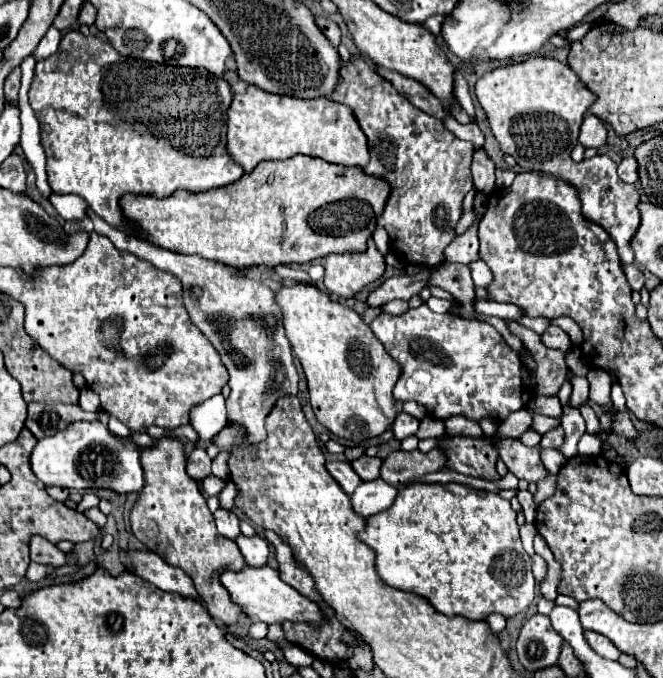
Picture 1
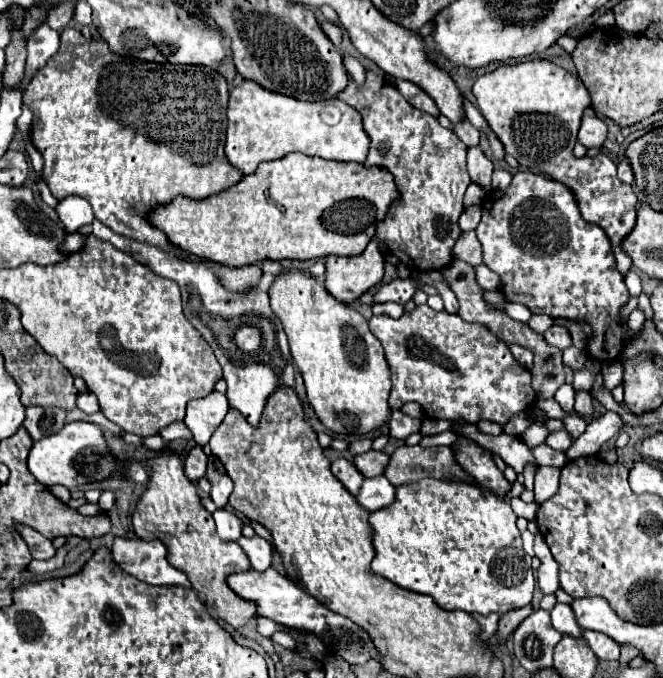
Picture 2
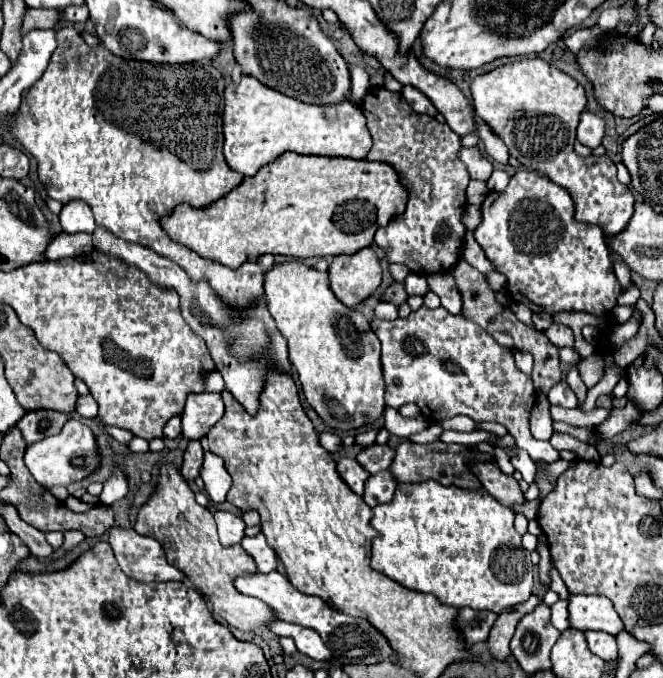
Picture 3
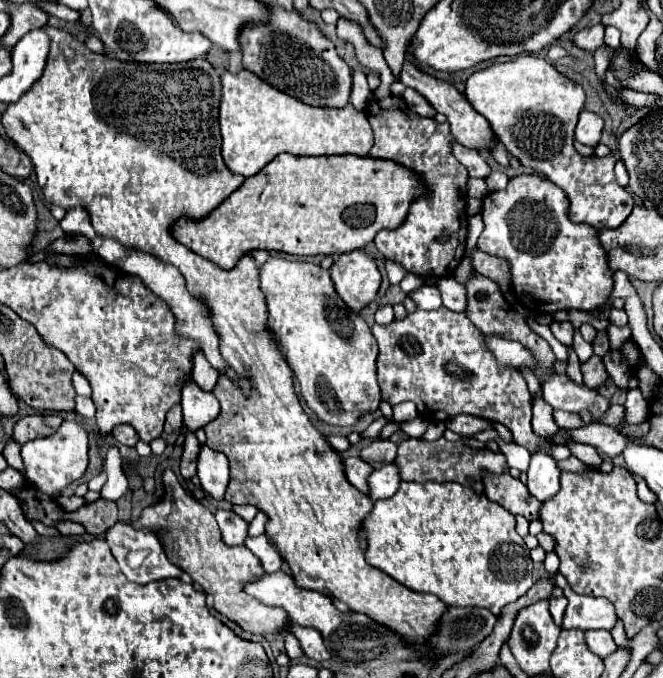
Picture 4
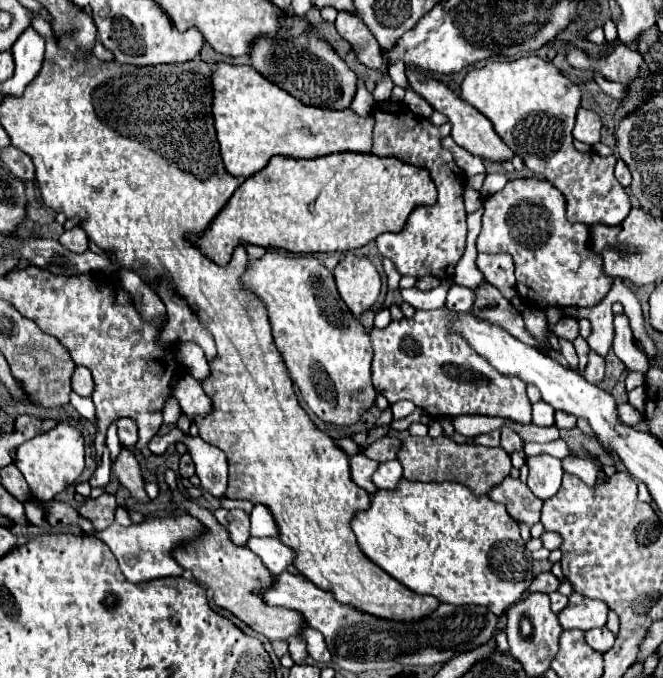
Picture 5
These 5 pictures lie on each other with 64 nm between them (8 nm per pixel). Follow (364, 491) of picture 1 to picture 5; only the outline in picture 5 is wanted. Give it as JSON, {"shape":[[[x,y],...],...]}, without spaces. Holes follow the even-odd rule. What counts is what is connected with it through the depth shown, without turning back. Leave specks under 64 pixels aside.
{"shape":[[[390,460],[388,464],[380,464],[372,474],[372,482],[378,490],[394,490],[402,478],[402,468],[398,460]]]}

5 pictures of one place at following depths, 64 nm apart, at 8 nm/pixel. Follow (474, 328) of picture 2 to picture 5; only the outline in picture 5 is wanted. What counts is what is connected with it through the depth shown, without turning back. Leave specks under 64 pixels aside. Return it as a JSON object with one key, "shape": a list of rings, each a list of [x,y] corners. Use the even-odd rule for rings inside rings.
{"shape":[[[416,310],[412,318],[402,318],[400,322],[390,322],[386,328],[370,330],[372,346],[374,346],[374,362],[372,362],[372,382],[374,388],[386,396],[390,404],[400,400],[412,400],[418,408],[422,408],[428,416],[438,418],[456,418],[460,414],[484,414],[508,418],[518,424],[530,424],[532,408],[526,396],[526,384],[516,376],[502,376],[480,356],[460,334],[450,332],[448,328],[448,312],[440,310]]]}

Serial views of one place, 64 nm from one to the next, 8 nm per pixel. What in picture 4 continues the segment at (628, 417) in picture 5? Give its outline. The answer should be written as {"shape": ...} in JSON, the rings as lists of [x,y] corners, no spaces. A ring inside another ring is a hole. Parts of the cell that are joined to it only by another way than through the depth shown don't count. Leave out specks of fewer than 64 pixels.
{"shape":[[[610,404],[610,407],[604,416],[602,416],[602,422],[605,425],[612,426],[617,430],[623,426],[625,409],[622,405]]]}

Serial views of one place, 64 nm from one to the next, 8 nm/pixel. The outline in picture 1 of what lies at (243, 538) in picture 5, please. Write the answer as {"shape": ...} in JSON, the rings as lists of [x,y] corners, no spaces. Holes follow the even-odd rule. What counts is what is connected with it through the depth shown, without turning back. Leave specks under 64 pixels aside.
{"shape":[[[218,508],[218,510],[214,512],[214,518],[216,518],[218,532],[220,532],[222,536],[226,536],[226,538],[234,540],[234,538],[240,534],[240,528],[238,528],[240,520],[238,520],[238,516],[236,516],[234,512],[224,510],[224,508]]]}

